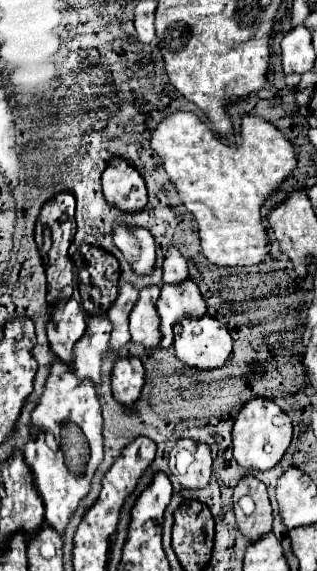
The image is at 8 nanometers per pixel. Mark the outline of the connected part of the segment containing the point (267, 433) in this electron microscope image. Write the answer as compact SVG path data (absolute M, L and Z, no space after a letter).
M251 397L239 411L233 425L233 457L243 469L273 469L283 459L291 443L291 433L291 419L271 399Z

